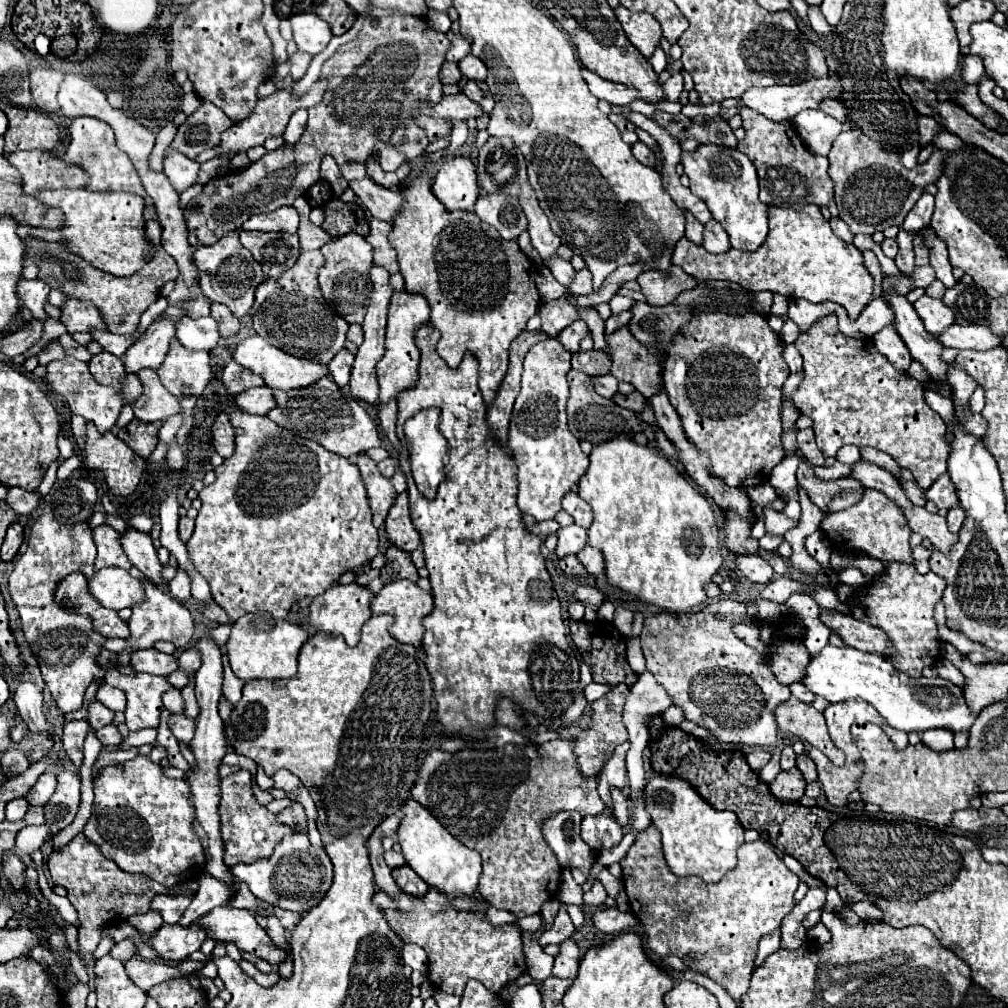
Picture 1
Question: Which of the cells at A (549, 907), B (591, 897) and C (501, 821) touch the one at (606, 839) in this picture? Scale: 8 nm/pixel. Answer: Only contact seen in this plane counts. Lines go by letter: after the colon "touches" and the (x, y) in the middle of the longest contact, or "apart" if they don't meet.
A: apart
B: apart
C: touches (594, 814)

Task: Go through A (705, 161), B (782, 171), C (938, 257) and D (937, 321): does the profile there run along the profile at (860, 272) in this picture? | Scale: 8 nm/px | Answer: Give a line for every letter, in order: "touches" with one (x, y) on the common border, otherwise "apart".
A: touches (765, 237)
B: touches (795, 208)
C: apart
D: apart

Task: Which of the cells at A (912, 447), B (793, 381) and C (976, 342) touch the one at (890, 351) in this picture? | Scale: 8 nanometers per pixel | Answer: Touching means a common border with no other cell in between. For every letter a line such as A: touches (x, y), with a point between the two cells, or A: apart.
A: touches (886, 357)
B: apart
C: apart

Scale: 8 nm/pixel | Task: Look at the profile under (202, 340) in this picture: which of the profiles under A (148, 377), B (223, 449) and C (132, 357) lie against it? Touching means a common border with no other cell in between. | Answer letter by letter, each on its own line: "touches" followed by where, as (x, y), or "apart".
A: apart
B: apart
C: touches (174, 323)

